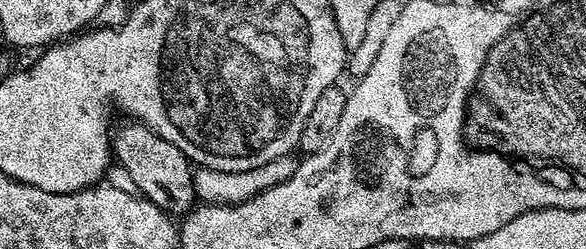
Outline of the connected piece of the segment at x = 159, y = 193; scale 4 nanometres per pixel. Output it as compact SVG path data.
M129 123L121 130L116 130L112 150L119 160L120 168L131 175L134 190L152 205L158 205L170 215L185 215L194 208L198 200L193 186L194 166L188 157L175 147L175 143L167 143L154 129L148 129L143 123Z

